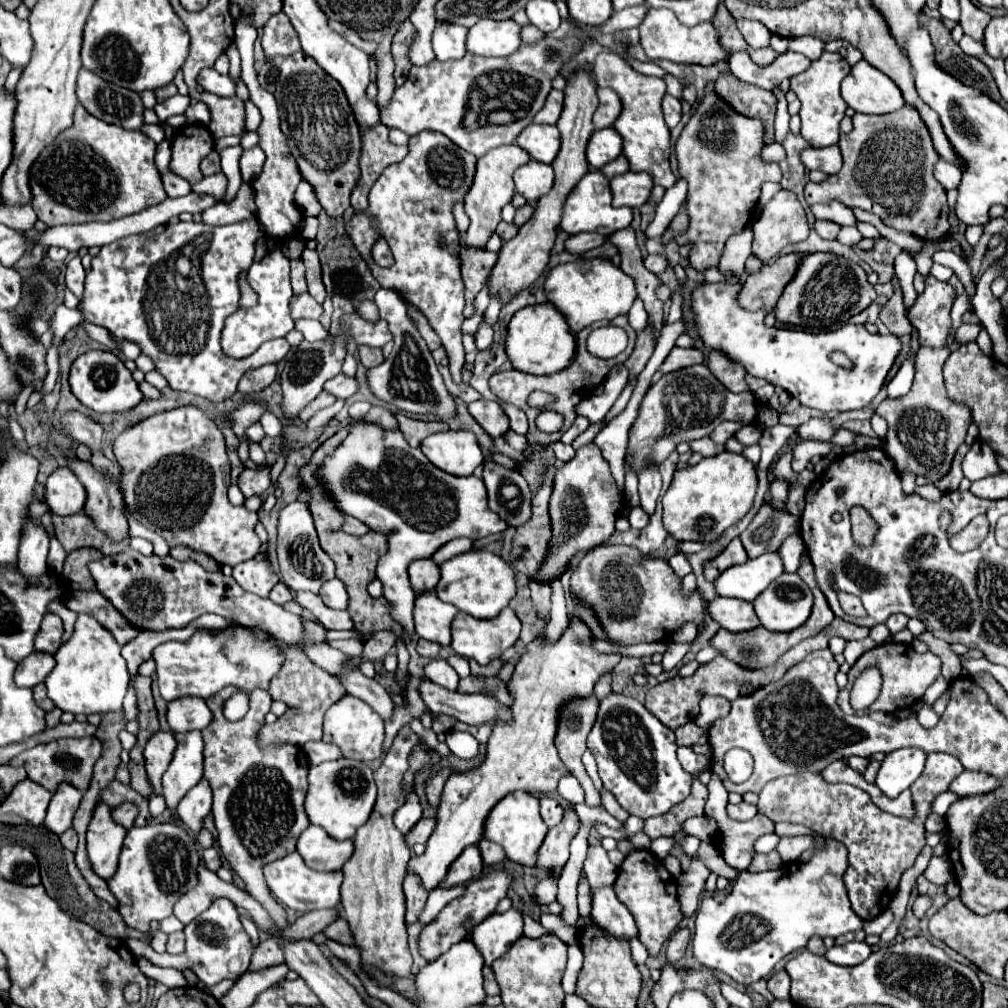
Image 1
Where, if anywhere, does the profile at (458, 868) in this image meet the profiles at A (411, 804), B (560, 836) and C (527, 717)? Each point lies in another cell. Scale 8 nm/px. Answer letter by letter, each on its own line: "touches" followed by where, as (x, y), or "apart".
A: apart
B: apart
C: touches (455, 860)

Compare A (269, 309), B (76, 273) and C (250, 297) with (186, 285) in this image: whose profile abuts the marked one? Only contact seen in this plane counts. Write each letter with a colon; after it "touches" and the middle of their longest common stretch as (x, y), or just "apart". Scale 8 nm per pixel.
A: touches (246, 355)
B: touches (83, 287)
C: touches (239, 287)

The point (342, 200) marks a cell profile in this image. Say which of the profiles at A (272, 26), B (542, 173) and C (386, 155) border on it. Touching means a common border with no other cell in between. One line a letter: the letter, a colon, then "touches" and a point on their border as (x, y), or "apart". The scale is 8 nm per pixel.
A: touches (283, 54)
B: apart
C: touches (360, 169)

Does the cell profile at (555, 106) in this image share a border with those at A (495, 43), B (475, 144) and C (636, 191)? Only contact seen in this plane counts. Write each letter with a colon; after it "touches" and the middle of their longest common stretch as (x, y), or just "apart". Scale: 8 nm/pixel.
A: apart
B: touches (542, 107)
C: apart

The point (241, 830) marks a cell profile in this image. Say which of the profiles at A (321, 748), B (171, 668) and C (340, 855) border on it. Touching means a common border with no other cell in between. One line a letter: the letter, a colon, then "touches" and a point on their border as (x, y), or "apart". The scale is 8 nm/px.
A: touches (305, 755)
B: touches (230, 696)
C: touches (299, 836)

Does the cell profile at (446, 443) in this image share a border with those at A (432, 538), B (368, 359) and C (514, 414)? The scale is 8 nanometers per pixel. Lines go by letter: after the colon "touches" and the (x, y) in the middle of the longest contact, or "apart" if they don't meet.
A: touches (439, 468)
B: apart
C: apart

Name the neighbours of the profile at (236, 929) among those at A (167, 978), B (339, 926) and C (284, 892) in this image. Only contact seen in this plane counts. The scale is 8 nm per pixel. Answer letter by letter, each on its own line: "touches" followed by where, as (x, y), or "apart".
A: touches (158, 965)
B: apart
C: apart

